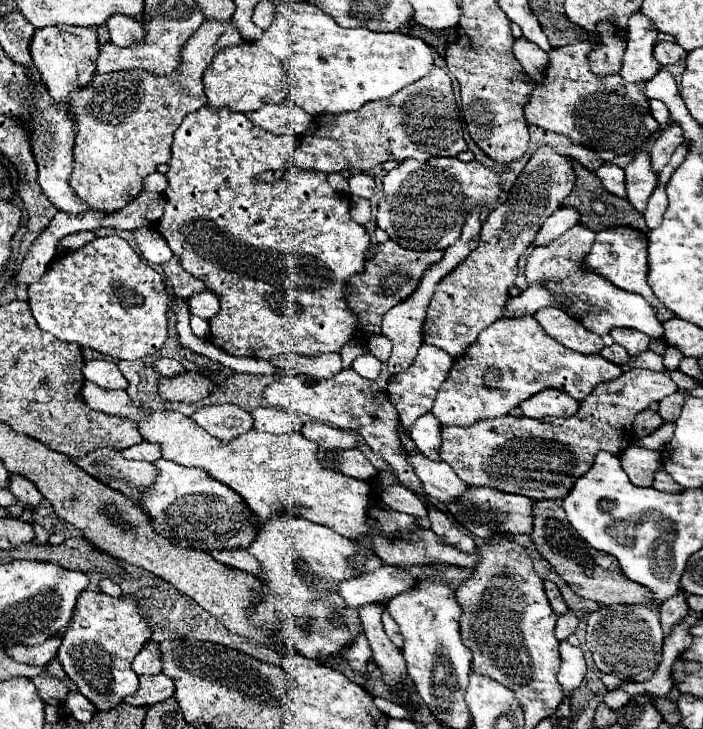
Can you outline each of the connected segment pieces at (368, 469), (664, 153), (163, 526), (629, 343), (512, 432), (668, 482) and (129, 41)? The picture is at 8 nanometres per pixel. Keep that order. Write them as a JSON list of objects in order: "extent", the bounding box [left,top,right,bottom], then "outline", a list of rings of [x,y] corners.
[{"extent":[338,450,376,482],"outline":[[[338,450],[338,470],[346,476],[370,482],[376,476],[376,468],[360,450]]]},{"extent":[650,124,684,172],"outline":[[[668,124],[660,132],[660,136],[656,138],[656,142],[652,146],[652,154],[650,154],[654,172],[660,172],[668,164],[672,152],[682,144],[682,140],[684,140],[682,136],[684,136],[684,130],[678,124]]]},{"extent":[140,458,256,550],"outline":[[[160,458],[154,462],[158,468],[156,484],[140,498],[142,510],[154,518],[154,528],[174,544],[196,550],[222,550],[222,548],[248,548],[256,536],[256,518],[246,512],[238,492],[212,478],[202,468],[188,468]]]},{"extent":[610,328,648,356],"outline":[[[618,328],[618,330],[612,330],[610,336],[614,338],[616,344],[624,346],[630,356],[638,356],[638,354],[642,354],[644,350],[648,350],[648,336],[642,334],[642,332],[638,332],[638,330]]]},{"extent":[440,368,678,500],"outline":[[[632,368],[616,380],[598,384],[592,394],[580,402],[576,416],[560,420],[556,426],[538,418],[514,418],[510,414],[484,418],[470,428],[442,426],[440,460],[448,462],[470,486],[492,486],[528,498],[562,500],[572,490],[576,478],[590,470],[600,450],[618,456],[630,446],[632,424],[638,412],[676,390],[678,386],[670,380],[668,372]]]},{"extent":[654,466,684,494],"outline":[[[660,466],[660,470],[658,470],[658,474],[656,474],[654,488],[660,490],[660,492],[668,492],[668,494],[682,494],[682,492],[684,492],[670,476],[662,470],[662,466]]]},{"extent":[106,16,146,46],"outline":[[[114,16],[106,22],[108,30],[110,30],[110,42],[116,44],[116,46],[132,46],[132,44],[140,44],[144,42],[146,34],[144,34],[144,28],[140,22],[134,22],[132,18],[126,18],[126,16]]]}]

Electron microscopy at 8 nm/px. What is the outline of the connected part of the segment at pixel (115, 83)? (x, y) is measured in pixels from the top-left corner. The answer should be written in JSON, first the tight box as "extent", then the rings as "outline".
{"extent":[70,20,242,212],"outline":[[[204,20],[184,44],[182,66],[170,78],[154,78],[142,70],[96,74],[86,90],[76,90],[74,114],[78,120],[70,186],[80,200],[104,212],[120,210],[132,202],[142,190],[142,180],[156,172],[158,164],[168,162],[172,134],[186,114],[208,102],[200,80],[204,66],[212,62],[218,50],[238,44],[242,44],[242,36],[232,20]]]}

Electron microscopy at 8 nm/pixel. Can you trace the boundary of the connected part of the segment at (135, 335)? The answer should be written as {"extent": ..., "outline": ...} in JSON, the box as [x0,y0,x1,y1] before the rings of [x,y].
{"extent":[28,236,176,360],"outline":[[[120,236],[96,238],[76,252],[60,254],[50,262],[40,282],[28,286],[28,304],[42,330],[64,342],[74,342],[120,360],[138,360],[162,348],[168,338],[168,310],[174,308],[174,302],[176,298],[166,296],[162,274],[144,264],[134,248]]]}

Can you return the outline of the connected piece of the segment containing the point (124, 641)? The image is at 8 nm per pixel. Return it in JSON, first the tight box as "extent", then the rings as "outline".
{"extent":[58,592,150,710],"outline":[[[82,592],[58,656],[68,678],[78,686],[78,692],[98,710],[110,710],[138,690],[138,676],[132,670],[132,660],[150,638],[150,628],[142,622],[134,598],[110,598],[102,592]]]}

